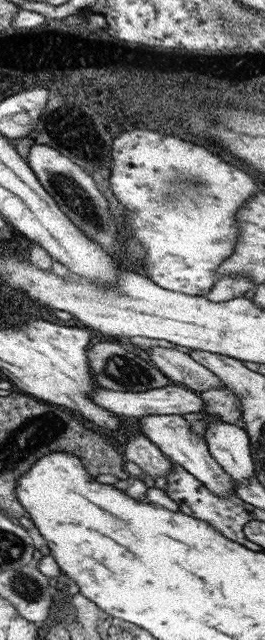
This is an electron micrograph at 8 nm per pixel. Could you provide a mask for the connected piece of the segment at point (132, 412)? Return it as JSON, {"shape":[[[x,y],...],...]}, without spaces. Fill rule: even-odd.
{"shape":[[[177,384],[146,392],[98,388],[90,392],[90,397],[104,409],[132,419],[152,414],[183,416],[204,409],[204,400],[197,393]]]}

